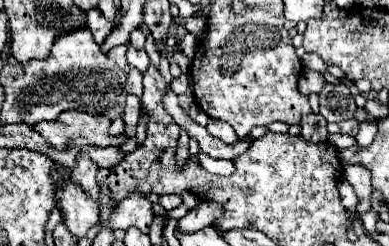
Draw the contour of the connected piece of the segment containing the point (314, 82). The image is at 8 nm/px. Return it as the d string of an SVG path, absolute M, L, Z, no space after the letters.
M312 70L302 72L300 82L298 82L298 92L300 92L302 96L318 94L322 88L324 88L324 78L322 78L318 72L312 72Z

